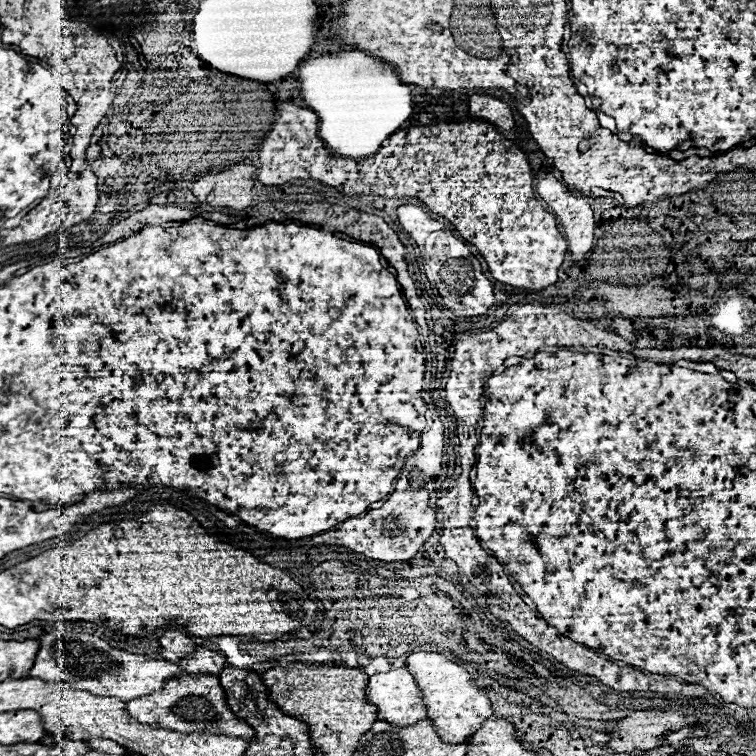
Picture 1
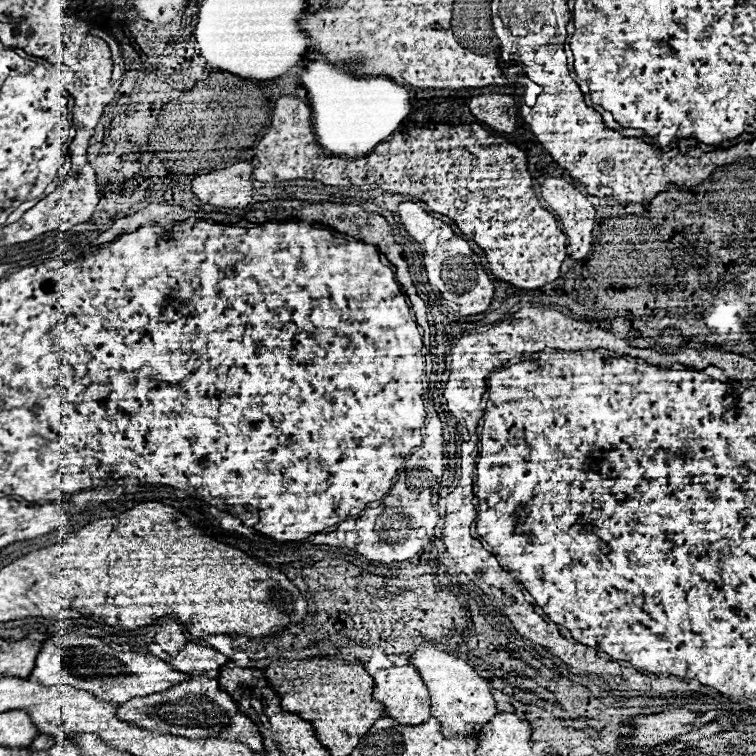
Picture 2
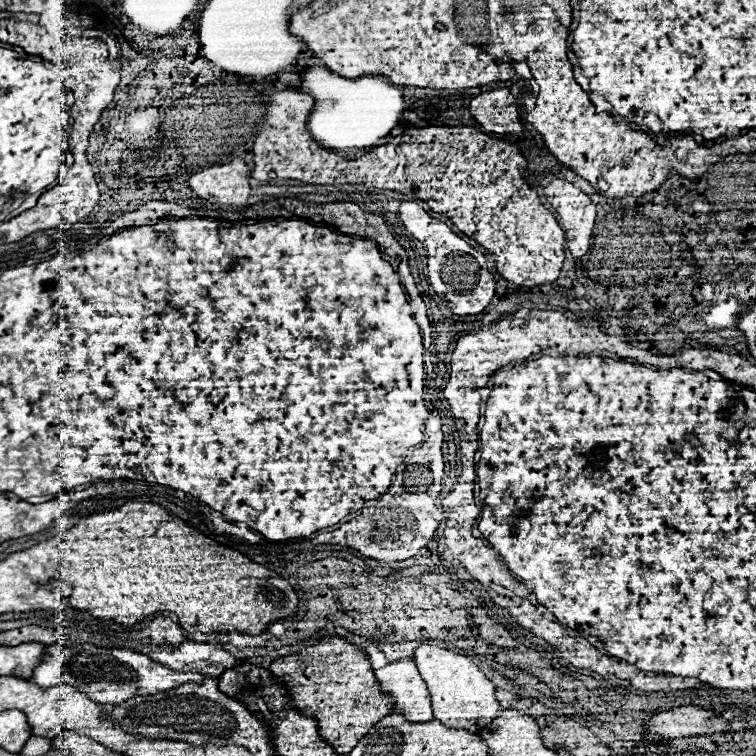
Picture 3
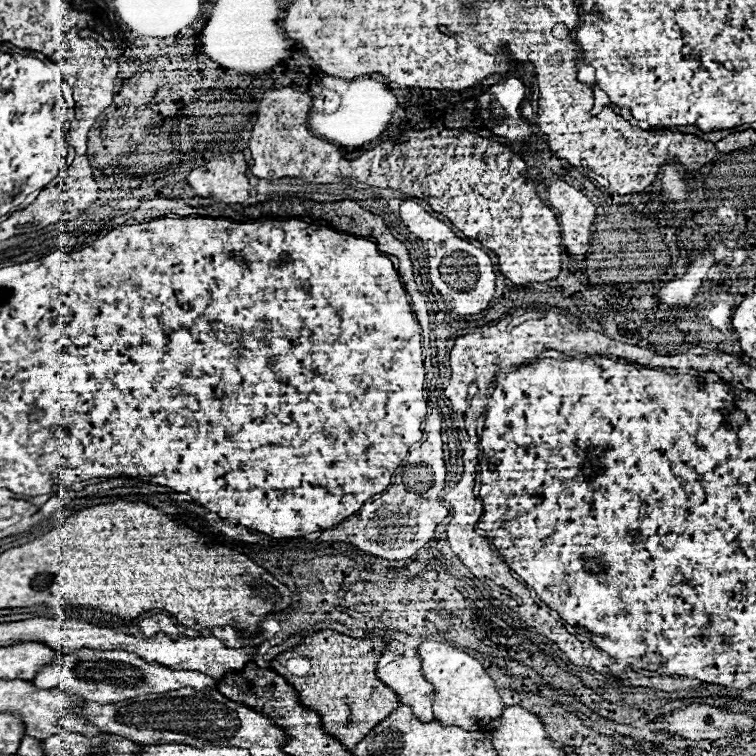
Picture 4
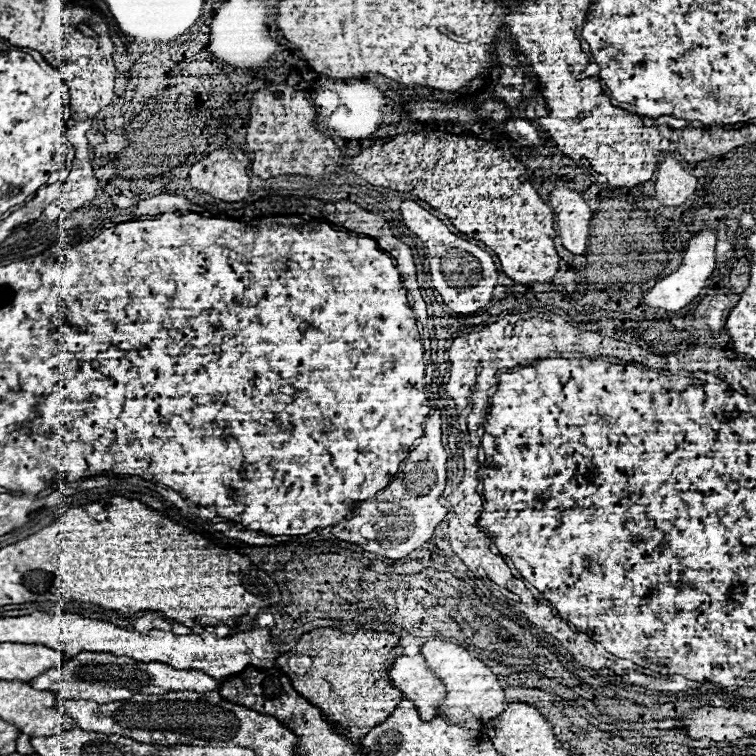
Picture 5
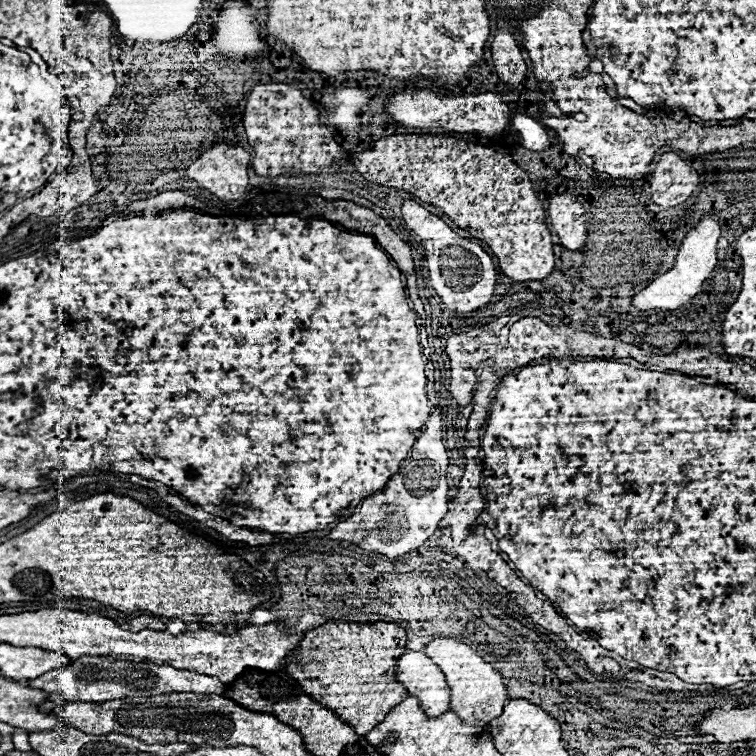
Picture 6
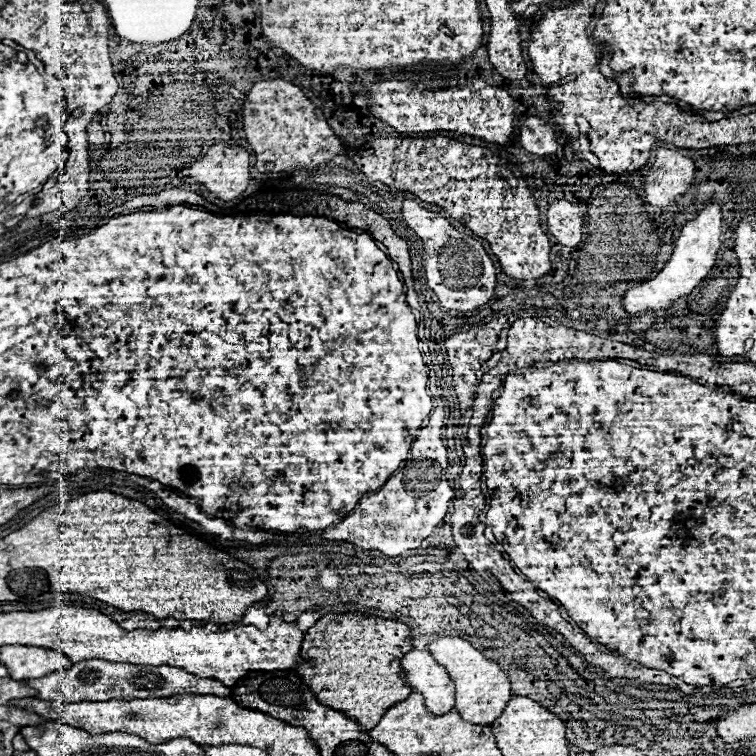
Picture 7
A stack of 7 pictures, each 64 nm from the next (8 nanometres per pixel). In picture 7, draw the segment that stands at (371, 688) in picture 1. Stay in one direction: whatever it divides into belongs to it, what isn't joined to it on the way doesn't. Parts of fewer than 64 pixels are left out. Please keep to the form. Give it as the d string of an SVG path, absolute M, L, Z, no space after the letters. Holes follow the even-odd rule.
M428 650L406 652L402 668L412 692L424 696L424 704L432 714L446 714L454 708L454 684Z

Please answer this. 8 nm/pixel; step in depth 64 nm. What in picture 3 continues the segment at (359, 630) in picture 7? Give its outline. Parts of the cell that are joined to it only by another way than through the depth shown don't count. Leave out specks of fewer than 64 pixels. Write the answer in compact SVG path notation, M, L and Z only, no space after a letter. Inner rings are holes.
M326 636L316 646L308 646L300 650L300 654L278 658L270 664L270 672L278 682L284 684L284 688L288 688L290 706L308 718L316 718L318 734L326 742L330 742L330 746L334 746L338 754L350 754L350 750L358 744L358 740L366 736L366 732L374 724L378 724L378 720L382 720L392 712L392 700L380 692L380 684L374 678L368 656L364 652L358 652L358 648L344 638Z

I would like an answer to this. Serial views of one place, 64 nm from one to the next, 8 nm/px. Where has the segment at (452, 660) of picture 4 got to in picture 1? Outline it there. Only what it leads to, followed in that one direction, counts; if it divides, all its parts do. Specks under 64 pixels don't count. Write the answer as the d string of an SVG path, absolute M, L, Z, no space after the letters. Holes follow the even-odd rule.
M414 650L408 656L406 668L416 678L416 684L422 692L422 700L428 708L428 720L432 720L436 734L442 742L460 744L466 742L482 724L492 716L490 700L484 690L476 690L470 686L468 672L458 664L438 652Z

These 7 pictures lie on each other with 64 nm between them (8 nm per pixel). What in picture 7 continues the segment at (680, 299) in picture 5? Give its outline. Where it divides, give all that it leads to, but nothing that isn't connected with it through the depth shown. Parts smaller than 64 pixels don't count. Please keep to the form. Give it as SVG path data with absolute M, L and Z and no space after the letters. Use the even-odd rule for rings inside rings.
M712 202L702 212L698 212L694 220L682 226L674 252L666 262L664 270L656 278L646 280L624 294L624 310L628 314L638 314L646 310L666 310L676 300L688 296L708 276L708 272L716 262L716 252L720 248L720 228L722 228L722 212L718 204Z

